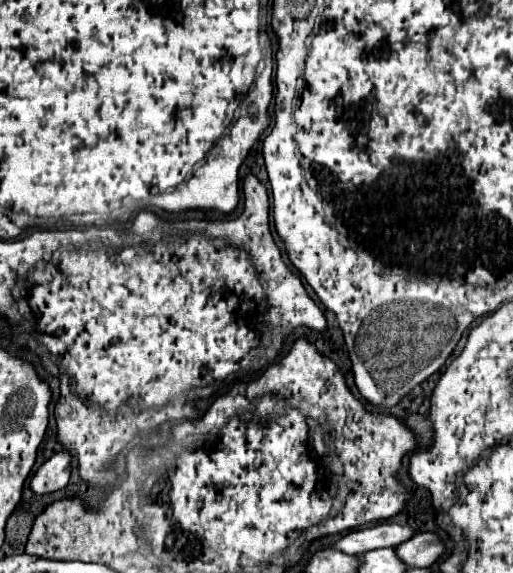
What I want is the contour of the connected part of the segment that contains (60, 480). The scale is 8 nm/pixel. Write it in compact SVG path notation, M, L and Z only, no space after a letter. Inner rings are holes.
M71 452L53 454L31 478L31 490L35 494L49 494L67 486L71 476Z

